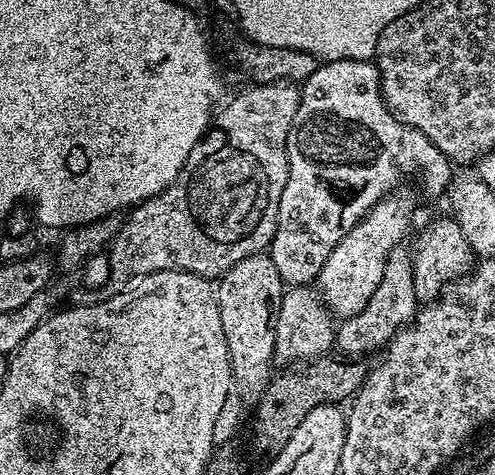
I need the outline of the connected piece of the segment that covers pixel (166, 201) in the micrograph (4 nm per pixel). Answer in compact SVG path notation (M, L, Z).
M265 83L252 85L247 89L249 91L242 92L237 99L232 99L224 108L222 108L223 106L219 108L214 122L205 131L203 137L196 142L194 149L190 149L190 157L186 157L186 165L182 165L176 180L162 193L158 193L152 199L147 199L145 203L140 203L139 206L133 207L127 212L117 235L106 247L108 264L110 265L108 278L113 284L116 282L120 283L116 285L124 285L129 281L139 279L142 275L158 273L159 271L185 271L202 277L205 281L216 281L225 275L232 266L237 265L238 261L242 261L243 258L250 258L260 252L267 252L271 248L278 221L278 205L288 176L288 130L292 127L294 113L298 113L300 92L291 83Z

